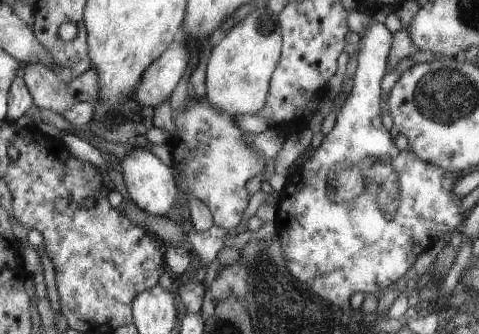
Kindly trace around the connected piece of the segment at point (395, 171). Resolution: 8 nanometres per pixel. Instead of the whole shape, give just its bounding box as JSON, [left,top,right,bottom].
[273,19,462,312]

